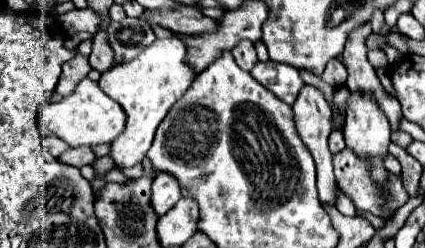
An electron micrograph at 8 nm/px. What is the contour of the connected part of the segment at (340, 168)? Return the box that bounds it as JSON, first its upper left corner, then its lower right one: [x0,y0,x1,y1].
[333,147,409,219]

